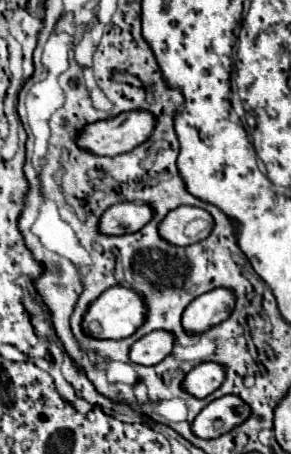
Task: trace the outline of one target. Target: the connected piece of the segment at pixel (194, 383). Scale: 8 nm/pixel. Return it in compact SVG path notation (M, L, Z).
M202 362L202 364L196 364L186 374L186 378L182 382L182 390L196 398L206 398L222 382L224 382L224 366L214 364L214 362Z

